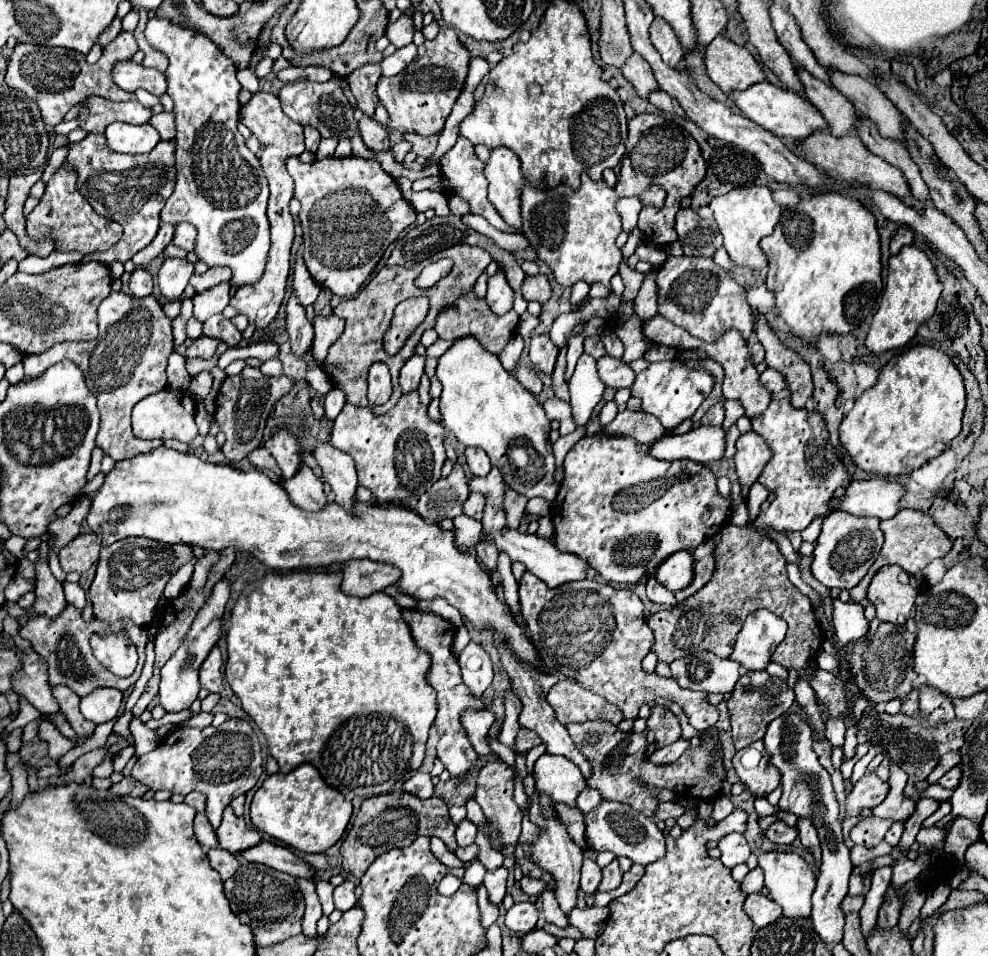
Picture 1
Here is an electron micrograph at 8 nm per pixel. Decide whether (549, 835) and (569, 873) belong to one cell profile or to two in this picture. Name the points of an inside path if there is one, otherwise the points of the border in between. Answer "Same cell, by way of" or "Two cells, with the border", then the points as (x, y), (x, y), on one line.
Same cell, by way of (563, 854)

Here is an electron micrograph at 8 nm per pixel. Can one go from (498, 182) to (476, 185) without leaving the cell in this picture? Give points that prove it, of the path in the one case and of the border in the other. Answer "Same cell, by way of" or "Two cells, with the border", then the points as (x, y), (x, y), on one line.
Two cells, with the border (485, 163), (484, 173), (488, 182), (489, 202), (493, 204), (495, 210), (505, 219), (505, 222), (516, 228), (517, 232)

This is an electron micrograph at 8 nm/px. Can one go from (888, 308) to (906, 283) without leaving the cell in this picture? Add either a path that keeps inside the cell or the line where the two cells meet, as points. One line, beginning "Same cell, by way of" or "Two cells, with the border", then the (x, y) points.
Same cell, by way of (898, 298)

